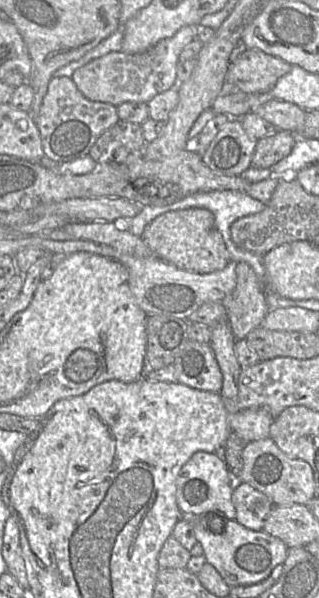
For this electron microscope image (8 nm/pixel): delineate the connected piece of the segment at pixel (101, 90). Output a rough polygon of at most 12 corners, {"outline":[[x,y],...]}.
{"outline":[[196,27],[112,51],[72,80],[91,101],[147,103],[176,88]]}

